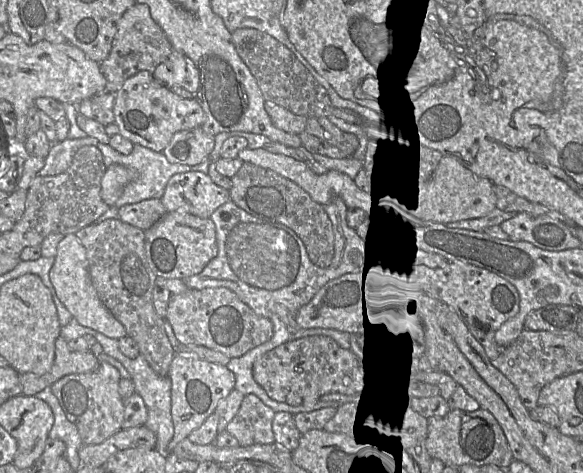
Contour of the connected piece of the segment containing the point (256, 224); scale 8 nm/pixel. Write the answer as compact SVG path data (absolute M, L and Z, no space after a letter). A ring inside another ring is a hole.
M334 198L324 205L324 209L332 222L335 234L335 255L328 268L320 268L312 263L304 243L292 229L271 220L258 219L229 200L218 207L210 217L216 228L217 255L199 274L183 280L189 289L228 288L256 314L271 320L273 324L271 339L242 356L230 358L227 367L235 375L235 389L244 396L256 395L274 412L287 411L295 415L328 407L337 409L341 405L337 401L318 401L313 405L291 406L272 399L253 378L254 362L266 352L291 340L324 335L345 348L343 336L335 331L300 328L296 323L296 314L299 309L307 305L329 281L345 274L393 274L399 278L401 268L394 265L383 253L375 252L366 241L359 237L357 230L349 227L348 208L341 198Z

